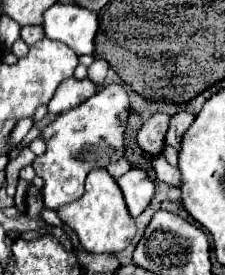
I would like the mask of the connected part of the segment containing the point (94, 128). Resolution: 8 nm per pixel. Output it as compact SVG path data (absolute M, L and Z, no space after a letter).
M108 84L90 100L60 114L44 132L46 152L34 160L36 174L44 180L42 196L46 208L60 208L78 200L84 192L86 174L92 168L106 168L124 156L124 130L130 112L128 94L120 84Z

